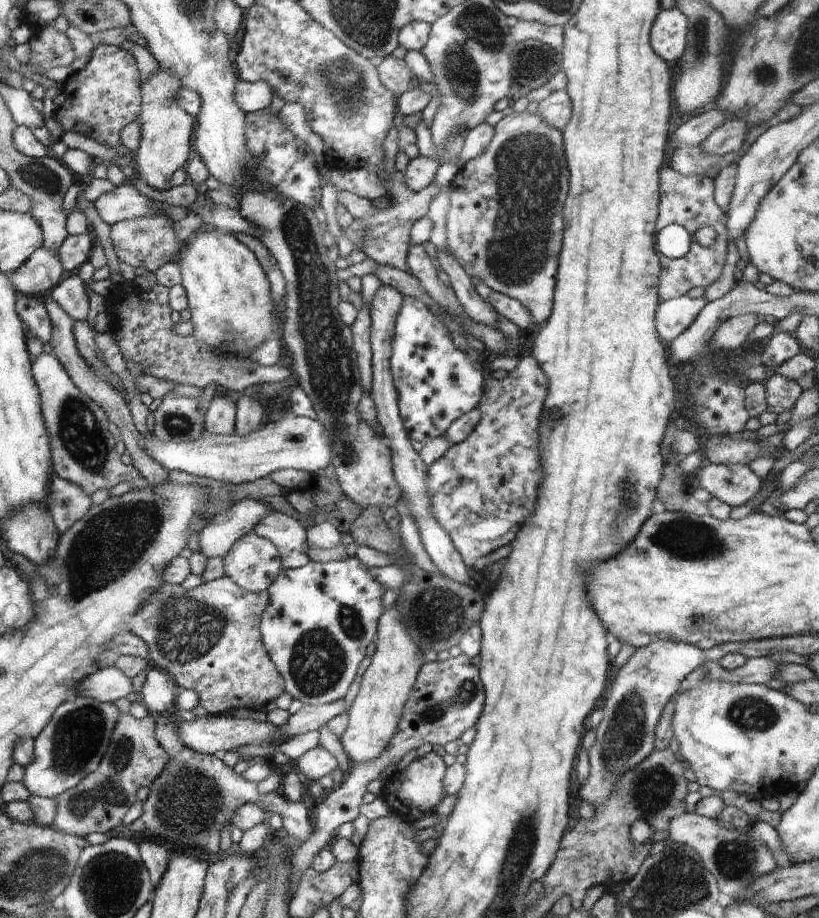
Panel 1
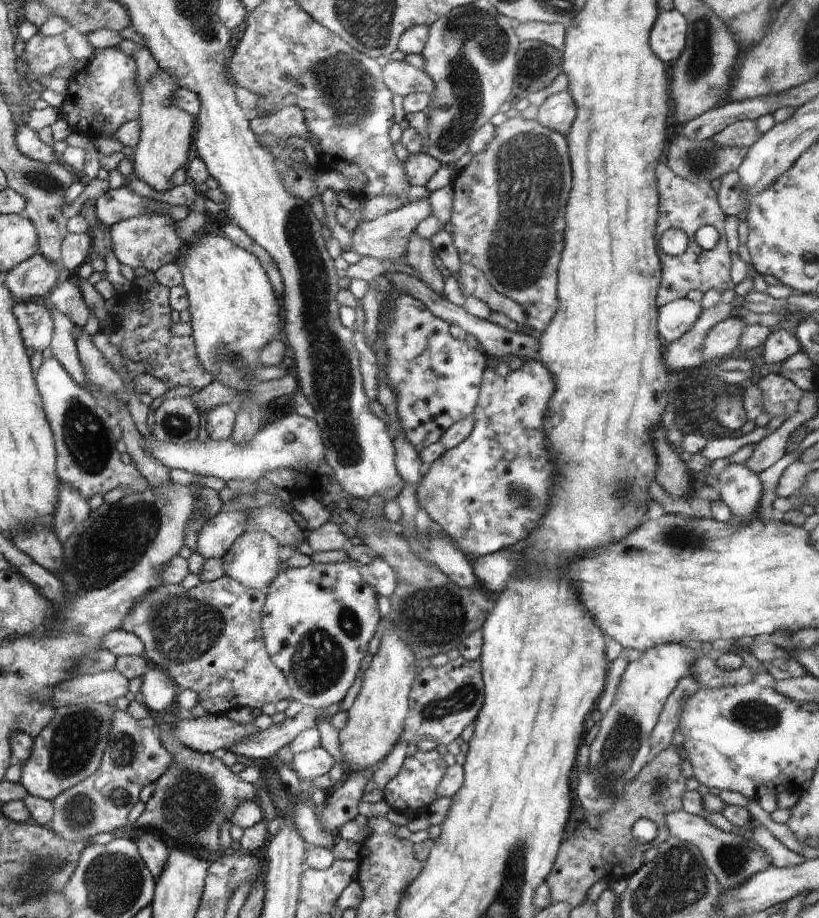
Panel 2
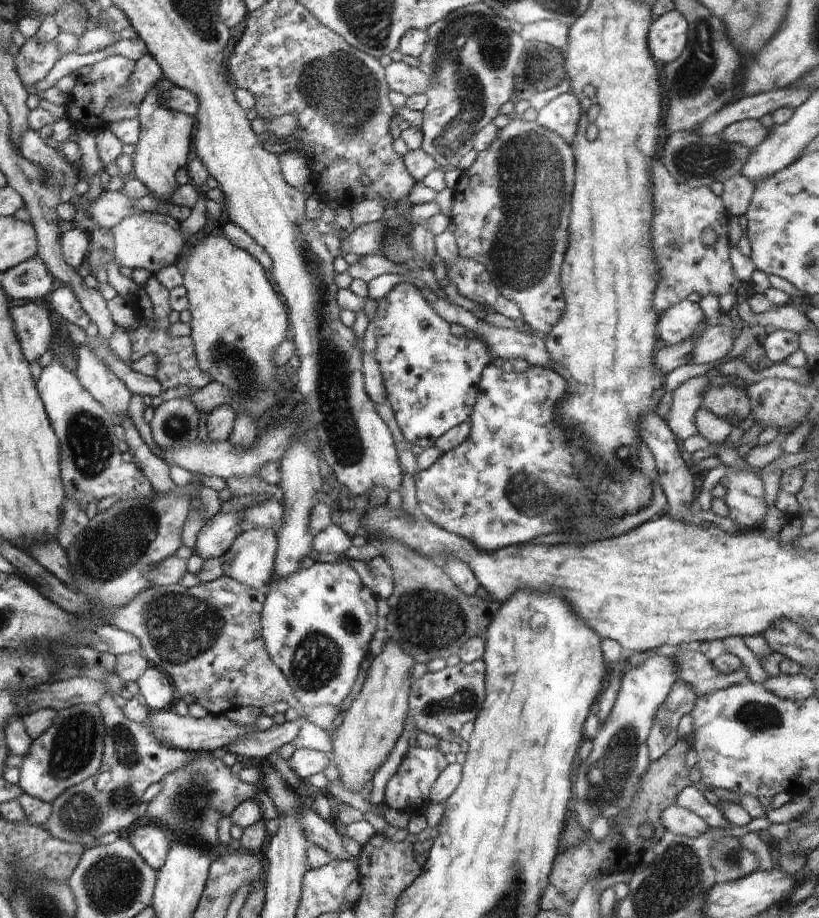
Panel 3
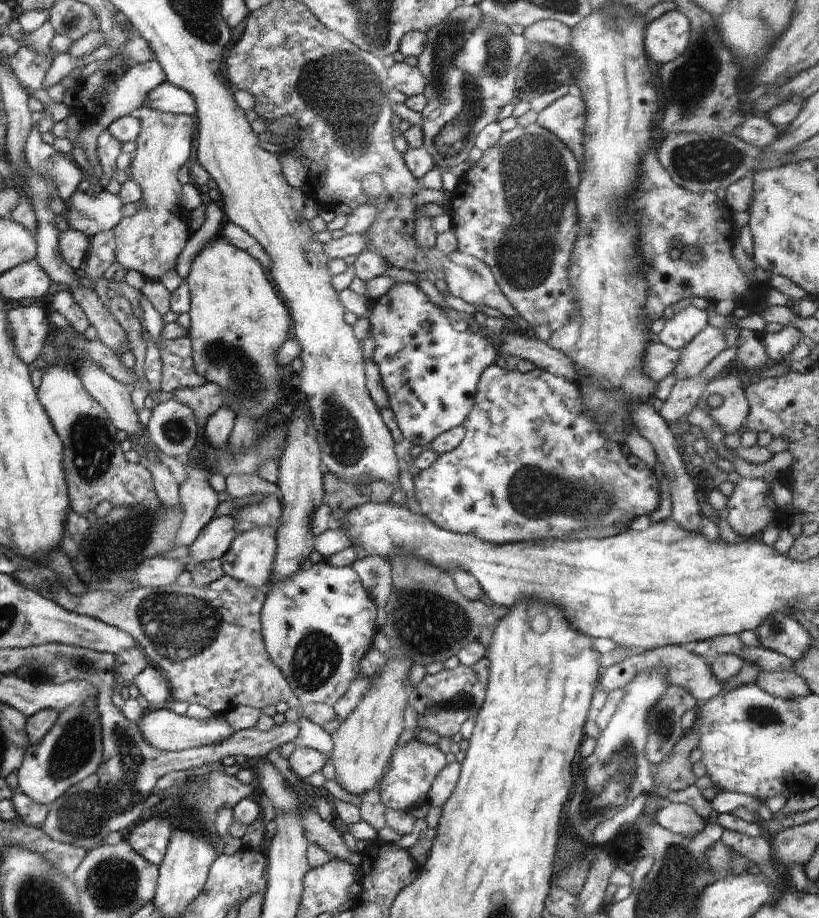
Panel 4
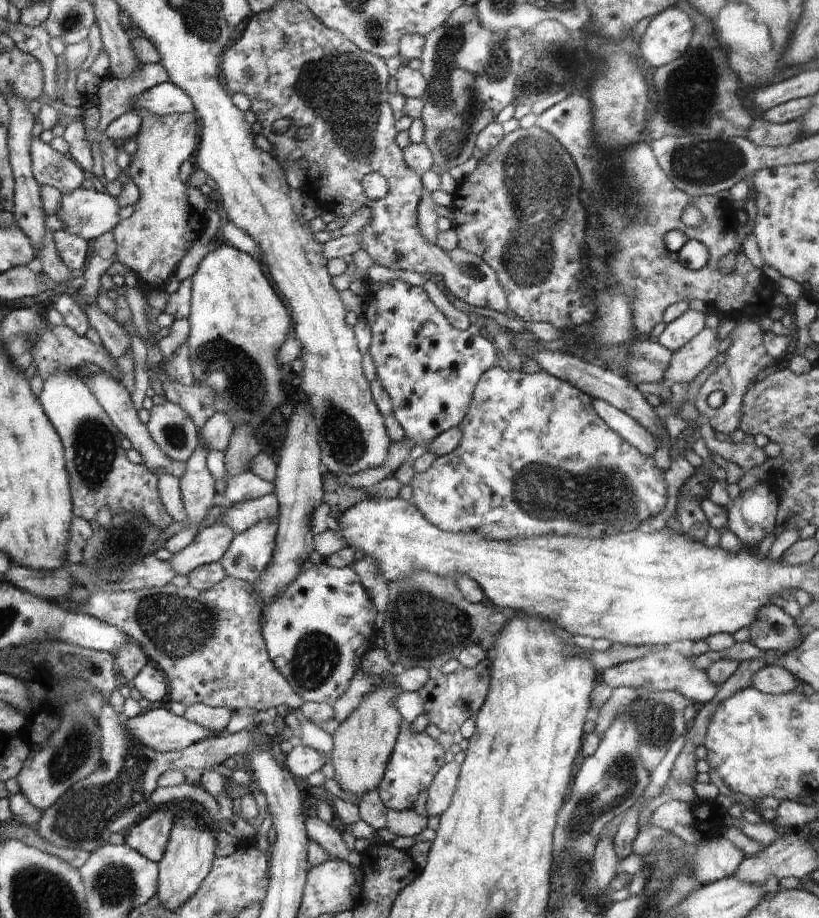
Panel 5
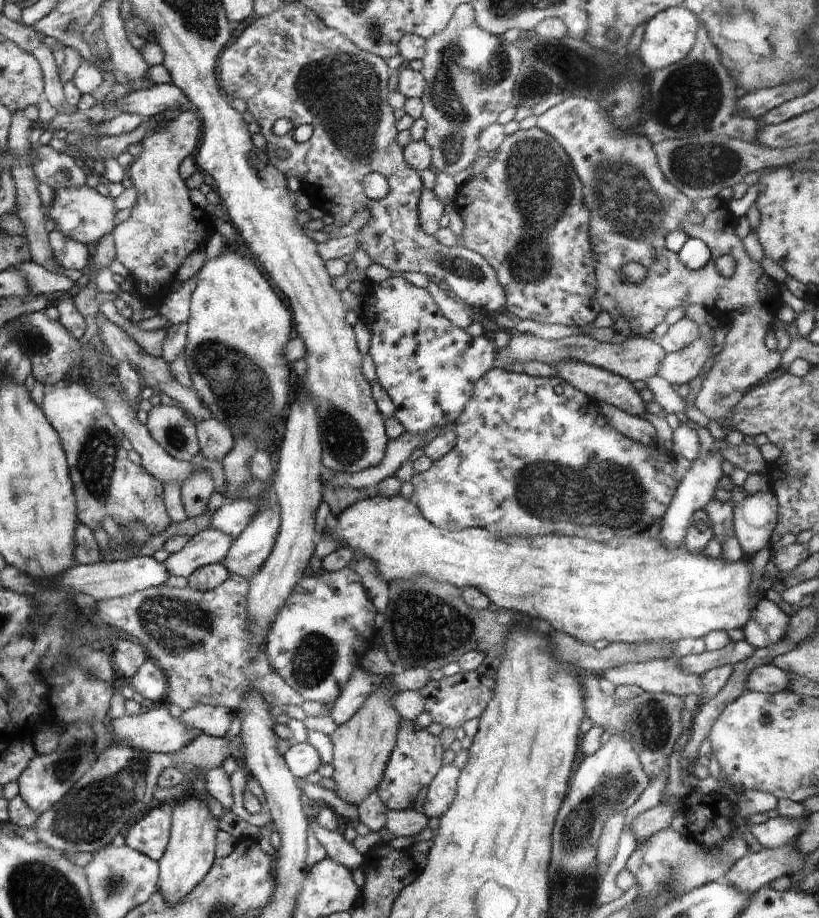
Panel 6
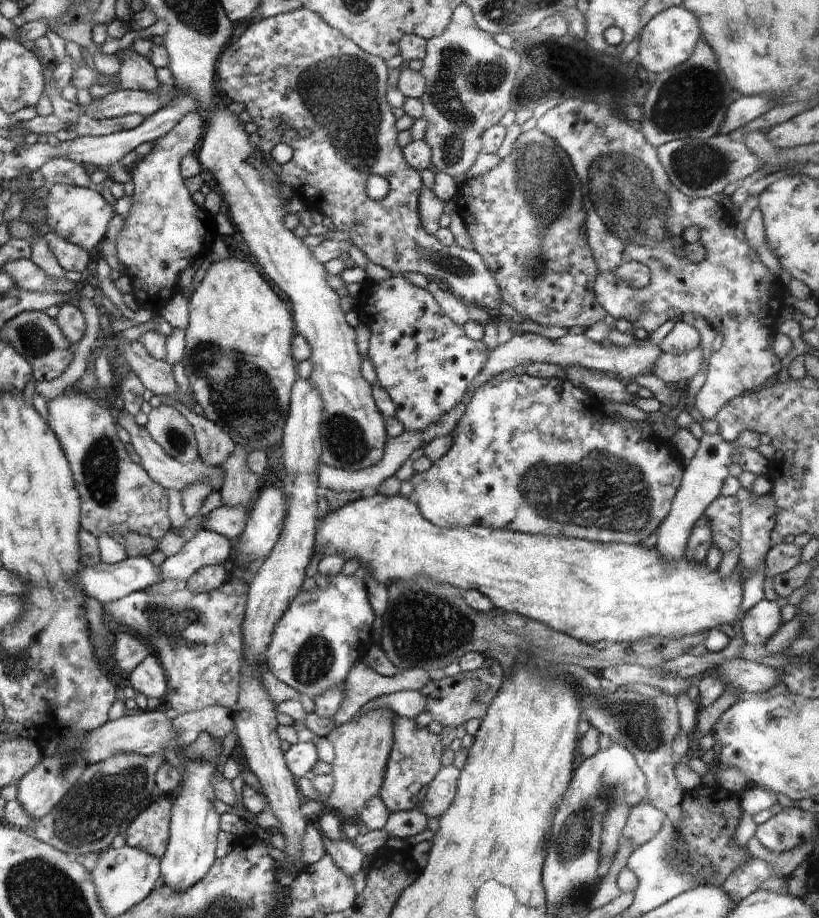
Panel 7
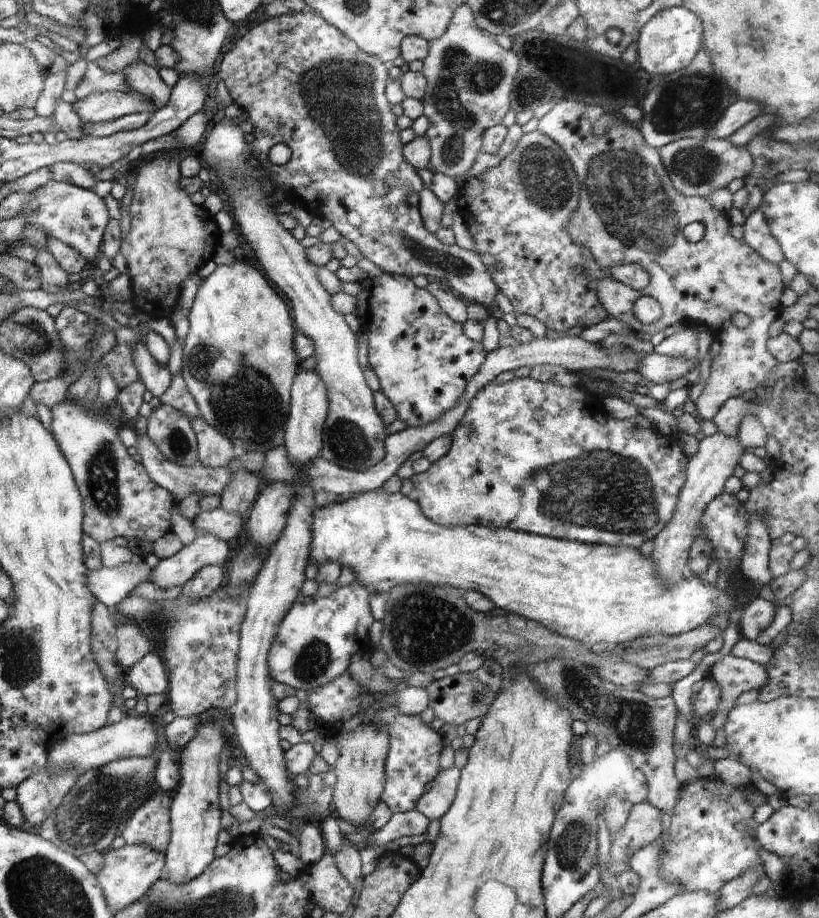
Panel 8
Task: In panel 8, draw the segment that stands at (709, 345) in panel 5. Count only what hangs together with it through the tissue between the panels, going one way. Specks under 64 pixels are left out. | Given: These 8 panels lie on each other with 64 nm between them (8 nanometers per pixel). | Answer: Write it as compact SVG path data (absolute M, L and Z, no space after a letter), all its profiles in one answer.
M653 352L643 357L636 372L640 372L642 378L652 382L653 385L664 384L684 378L696 364L698 364L698 357L684 360L684 358L672 358Z

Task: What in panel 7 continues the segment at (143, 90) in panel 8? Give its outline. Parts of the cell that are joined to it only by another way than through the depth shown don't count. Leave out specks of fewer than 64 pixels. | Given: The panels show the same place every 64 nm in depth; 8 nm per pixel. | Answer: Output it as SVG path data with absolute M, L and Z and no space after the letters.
M132 48L122 49L118 56L120 68L116 75L122 89L142 92L160 90L162 84L156 78L156 67L146 57L140 56Z

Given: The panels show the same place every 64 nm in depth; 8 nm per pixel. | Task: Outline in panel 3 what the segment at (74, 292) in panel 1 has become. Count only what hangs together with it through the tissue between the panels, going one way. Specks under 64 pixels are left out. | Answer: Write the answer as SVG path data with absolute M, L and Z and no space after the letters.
M56 285L52 289L50 304L64 320L68 320L68 322L72 322L72 324L76 324L76 326L83 329L90 324L90 318L84 312L84 307L78 302L78 298L74 296L74 292L68 286Z

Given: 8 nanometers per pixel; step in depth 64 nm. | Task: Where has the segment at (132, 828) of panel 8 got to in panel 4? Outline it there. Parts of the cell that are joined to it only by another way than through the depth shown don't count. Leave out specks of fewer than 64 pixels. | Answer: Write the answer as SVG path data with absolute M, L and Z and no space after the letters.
M147 816L137 823L127 841L148 862L159 867L164 860L173 829L168 818Z

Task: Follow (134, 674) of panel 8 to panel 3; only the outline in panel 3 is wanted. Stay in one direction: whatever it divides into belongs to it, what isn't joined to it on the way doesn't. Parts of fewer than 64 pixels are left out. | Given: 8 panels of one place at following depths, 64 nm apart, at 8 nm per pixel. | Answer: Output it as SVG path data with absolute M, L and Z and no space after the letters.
M149 665L144 674L136 680L136 683L151 712L172 706L176 699L171 678L154 665Z

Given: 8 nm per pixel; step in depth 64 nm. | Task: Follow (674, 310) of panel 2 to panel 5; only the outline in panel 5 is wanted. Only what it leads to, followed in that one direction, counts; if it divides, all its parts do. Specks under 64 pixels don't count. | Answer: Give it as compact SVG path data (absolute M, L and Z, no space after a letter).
M688 309L682 316L668 324L658 338L655 338L670 352L676 352L706 326L707 315Z

